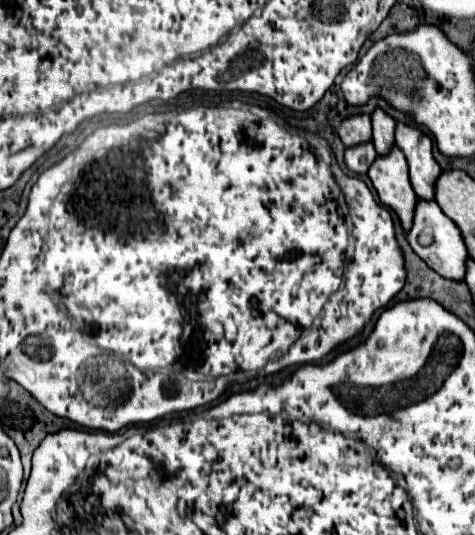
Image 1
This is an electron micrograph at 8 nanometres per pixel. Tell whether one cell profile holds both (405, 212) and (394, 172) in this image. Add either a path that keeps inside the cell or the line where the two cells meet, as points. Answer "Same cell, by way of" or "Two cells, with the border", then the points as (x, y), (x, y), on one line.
Same cell, by way of (399, 193)

